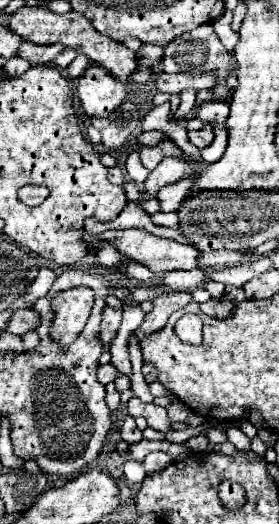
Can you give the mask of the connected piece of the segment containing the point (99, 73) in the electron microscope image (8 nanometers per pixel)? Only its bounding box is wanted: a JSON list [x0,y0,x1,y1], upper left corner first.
[78,67,126,117]

